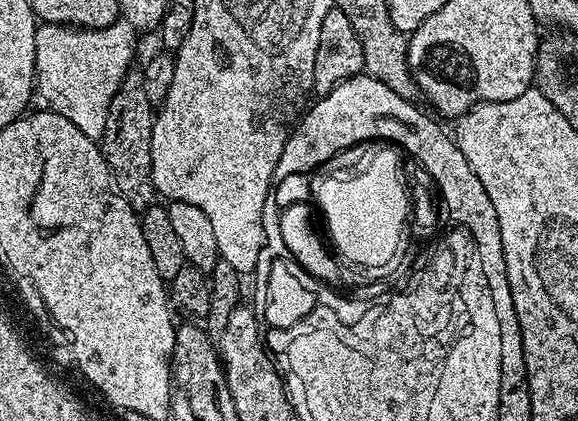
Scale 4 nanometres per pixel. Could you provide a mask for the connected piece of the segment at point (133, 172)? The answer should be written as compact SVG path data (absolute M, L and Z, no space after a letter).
M144 86L120 87L118 93L114 93L114 101L110 101L110 113L106 113L106 129L98 141L100 152L104 154L104 160L112 170L112 181L116 190L130 206L137 209L152 206L157 198L150 161L153 118L154 104L150 97L146 97Z

